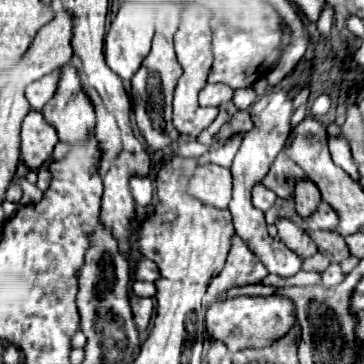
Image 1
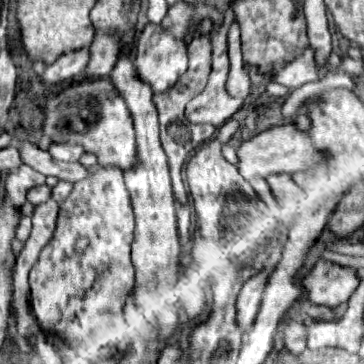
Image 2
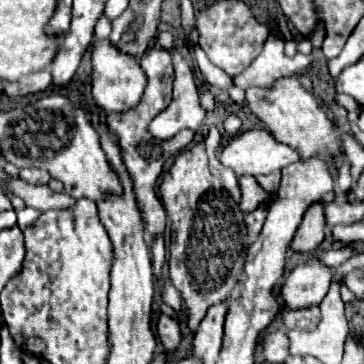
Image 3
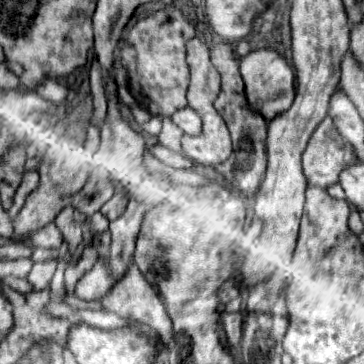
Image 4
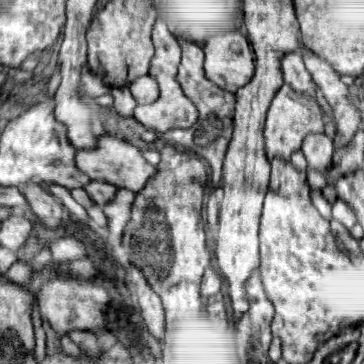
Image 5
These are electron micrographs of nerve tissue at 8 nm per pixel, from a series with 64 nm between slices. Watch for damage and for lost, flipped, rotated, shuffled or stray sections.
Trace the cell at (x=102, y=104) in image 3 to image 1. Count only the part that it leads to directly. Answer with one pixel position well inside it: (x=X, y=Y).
(x=130, y=38)

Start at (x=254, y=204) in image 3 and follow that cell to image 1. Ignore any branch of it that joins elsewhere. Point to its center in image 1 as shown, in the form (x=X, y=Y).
(x=263, y=199)

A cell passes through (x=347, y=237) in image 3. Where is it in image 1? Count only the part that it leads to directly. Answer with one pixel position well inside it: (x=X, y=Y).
(x=331, y=242)

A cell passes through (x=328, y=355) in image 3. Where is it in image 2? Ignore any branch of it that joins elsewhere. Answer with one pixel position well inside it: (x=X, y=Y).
(x=348, y=334)

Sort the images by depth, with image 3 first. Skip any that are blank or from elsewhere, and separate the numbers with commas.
3, 2, 5, 4, 1

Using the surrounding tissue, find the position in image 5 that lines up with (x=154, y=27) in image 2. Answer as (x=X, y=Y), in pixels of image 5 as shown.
(x=235, y=38)

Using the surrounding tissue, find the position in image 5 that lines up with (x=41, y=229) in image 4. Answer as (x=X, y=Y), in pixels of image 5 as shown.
(x=9, y=192)

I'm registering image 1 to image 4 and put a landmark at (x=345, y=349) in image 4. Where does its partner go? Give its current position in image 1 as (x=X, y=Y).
(x=10, y=322)

